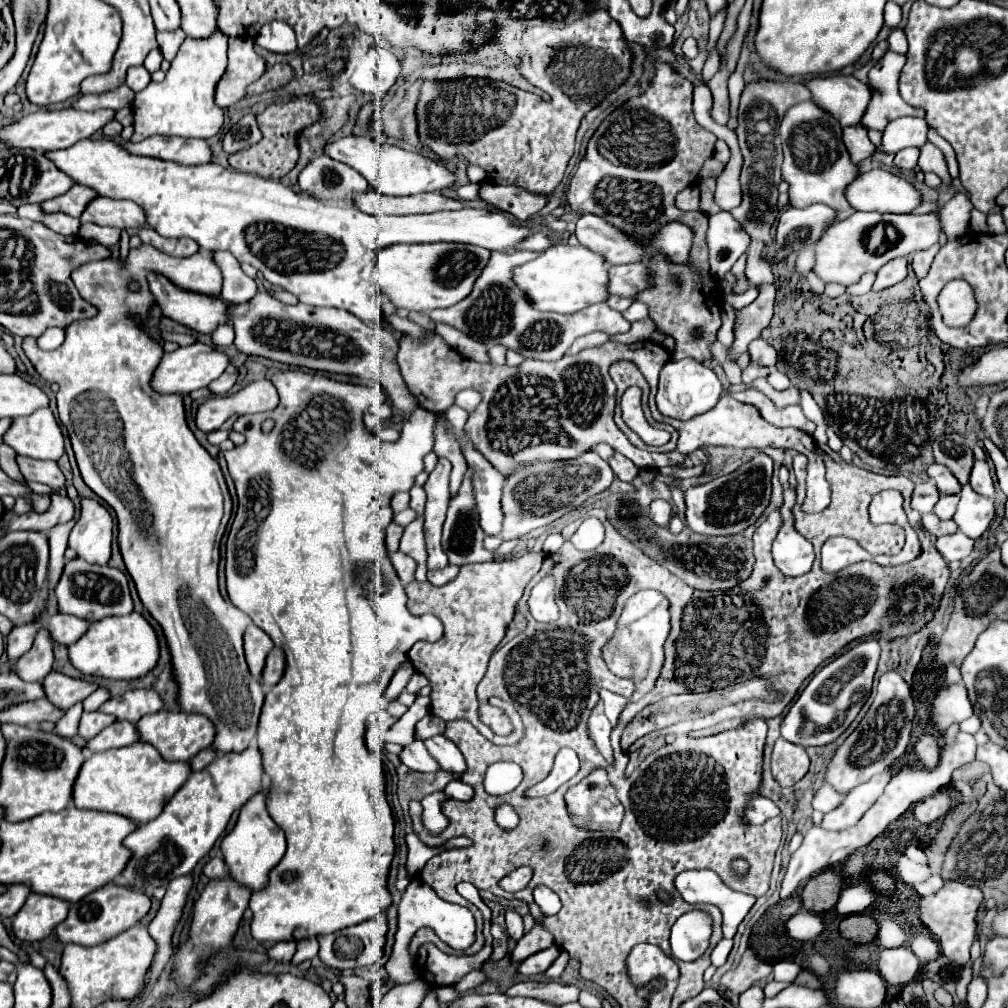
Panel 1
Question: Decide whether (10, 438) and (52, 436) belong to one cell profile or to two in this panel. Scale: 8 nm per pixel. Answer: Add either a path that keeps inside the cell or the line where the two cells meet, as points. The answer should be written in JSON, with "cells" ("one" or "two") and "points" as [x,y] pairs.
{"cells":"one","points":[[21,440]]}

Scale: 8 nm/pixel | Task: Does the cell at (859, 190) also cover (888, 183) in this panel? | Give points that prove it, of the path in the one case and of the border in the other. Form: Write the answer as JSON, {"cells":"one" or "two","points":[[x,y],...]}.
{"cells":"one","points":[[873,183]]}

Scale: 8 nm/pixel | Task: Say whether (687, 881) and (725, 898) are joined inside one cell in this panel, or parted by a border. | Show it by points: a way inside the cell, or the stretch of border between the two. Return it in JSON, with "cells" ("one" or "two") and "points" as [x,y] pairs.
{"cells":"one","points":[[704,886]]}

